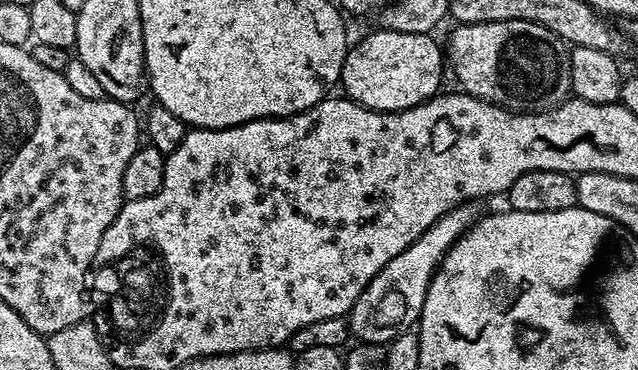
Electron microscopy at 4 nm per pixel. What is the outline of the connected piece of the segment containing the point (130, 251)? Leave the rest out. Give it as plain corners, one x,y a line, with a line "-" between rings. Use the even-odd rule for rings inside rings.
132,240
124,248
124,256
118,262
116,272
116,296
108,304
108,332
112,335
112,348
140,348
144,340
152,340
172,308
172,272
168,272
168,256
156,240

